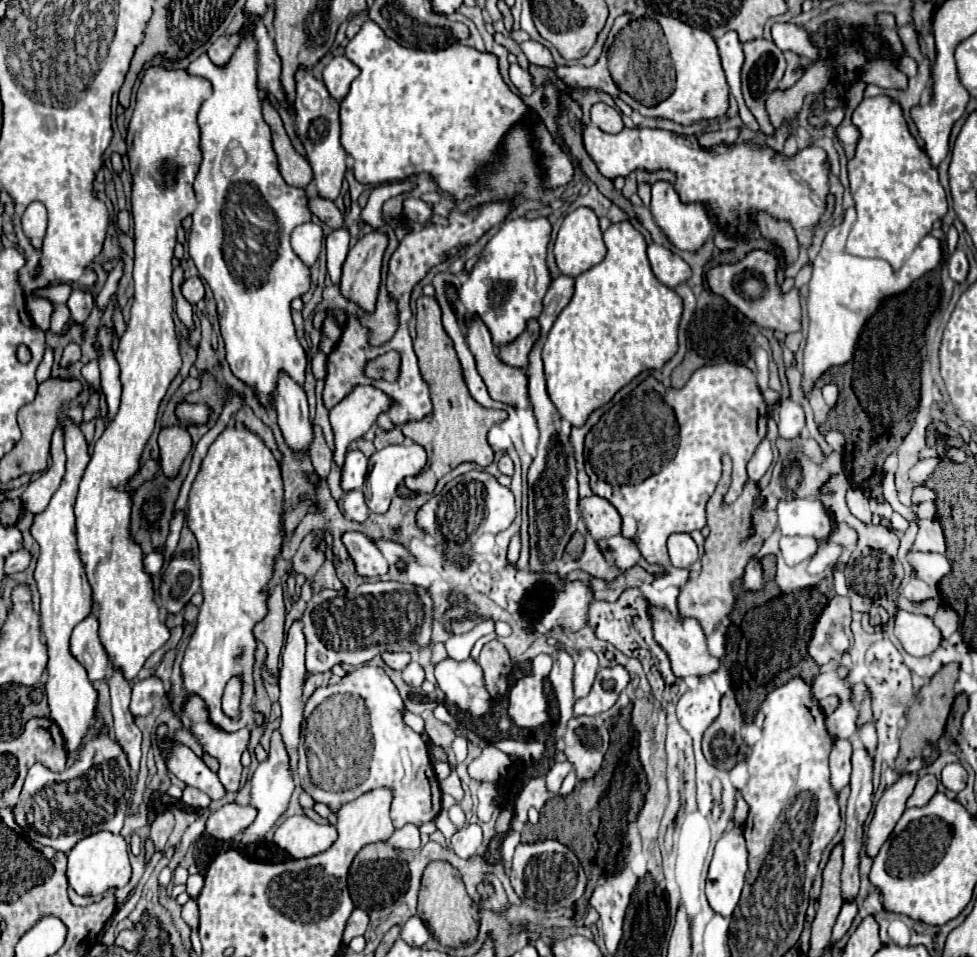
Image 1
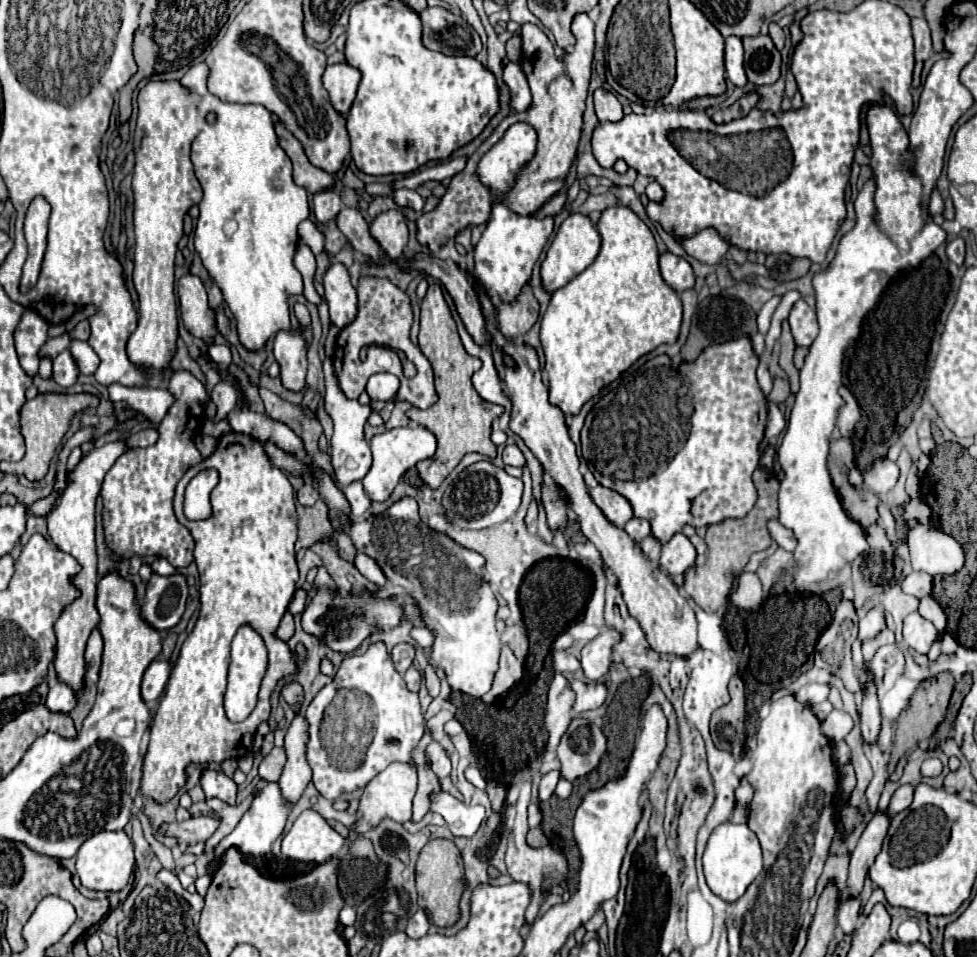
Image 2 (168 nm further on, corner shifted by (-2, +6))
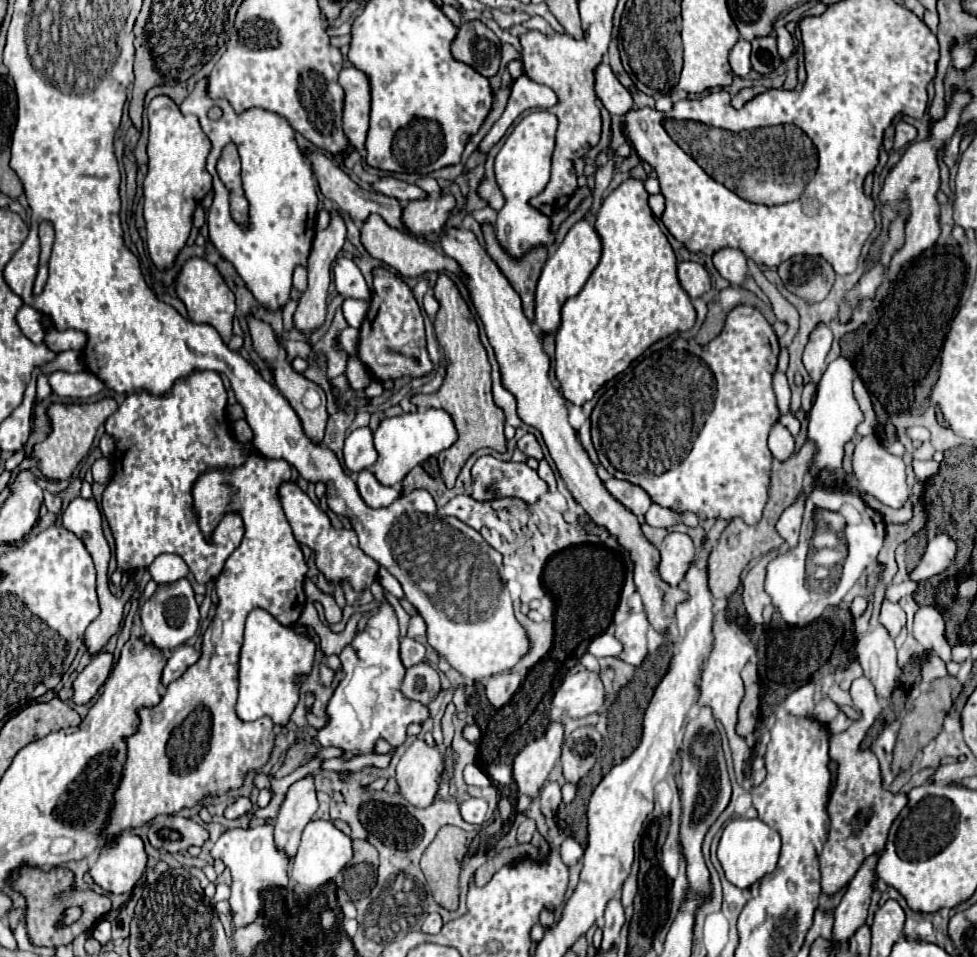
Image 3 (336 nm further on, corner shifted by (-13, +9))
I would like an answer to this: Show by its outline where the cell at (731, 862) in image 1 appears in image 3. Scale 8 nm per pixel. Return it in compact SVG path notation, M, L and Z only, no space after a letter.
M737 817L723 829L717 857L723 865L725 877L733 885L737 885L741 889L749 889L755 881L759 881L763 875L767 875L775 869L777 859L779 859L779 849L781 849L781 837L775 829L771 829L761 819Z

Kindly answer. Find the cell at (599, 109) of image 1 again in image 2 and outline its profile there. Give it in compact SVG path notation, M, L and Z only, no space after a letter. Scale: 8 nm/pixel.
M596 90L594 92L594 108L600 122L620 122L622 120L622 104L616 100L616 96L608 90Z

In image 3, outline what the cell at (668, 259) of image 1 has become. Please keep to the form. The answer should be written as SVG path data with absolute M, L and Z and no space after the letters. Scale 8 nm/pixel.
M693 261L679 263L679 281L691 299L703 297L711 289L709 273L703 269L703 265Z

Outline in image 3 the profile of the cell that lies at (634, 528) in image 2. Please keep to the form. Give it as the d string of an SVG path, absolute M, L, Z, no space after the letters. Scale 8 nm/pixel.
M653 503L649 507L649 511L645 513L645 523L649 523L651 527L665 528L677 525L677 523L683 523L683 525L689 525L689 527L697 527L699 519L695 513L679 513L679 511L673 511L673 509L667 509L667 507L661 507L657 503Z

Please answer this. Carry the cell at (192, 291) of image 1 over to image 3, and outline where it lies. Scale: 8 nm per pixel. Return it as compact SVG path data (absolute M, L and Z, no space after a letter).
M191 257L191 259L187 259L183 263L179 275L175 277L175 283L177 283L175 293L185 303L189 319L195 321L195 323L213 325L219 331L221 339L225 343L229 343L229 339L231 339L231 323L233 323L233 315L235 315L235 295L227 287L227 283L223 281L217 267L211 265L207 259Z

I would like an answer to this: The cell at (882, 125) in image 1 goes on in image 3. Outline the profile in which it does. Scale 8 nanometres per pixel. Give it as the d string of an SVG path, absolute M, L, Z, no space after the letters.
M905 121L895 127L895 149L901 149L905 143L911 143L917 137L917 129Z

